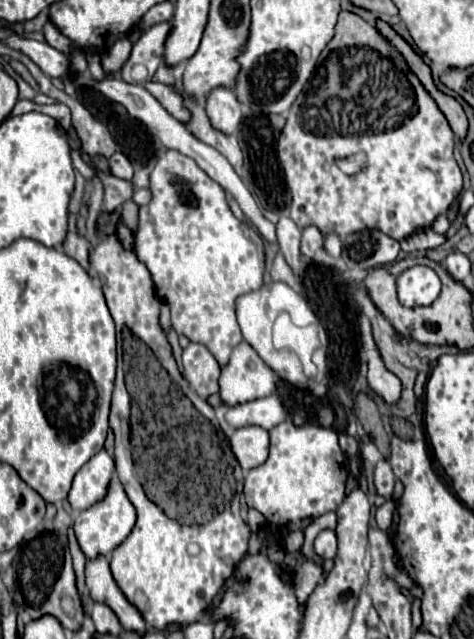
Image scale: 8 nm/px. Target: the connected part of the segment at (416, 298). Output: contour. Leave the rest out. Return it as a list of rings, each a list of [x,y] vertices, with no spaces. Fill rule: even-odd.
[[[427,266],[407,268],[397,276],[397,294],[399,302],[405,308],[429,306],[441,290],[441,282],[437,274]]]

